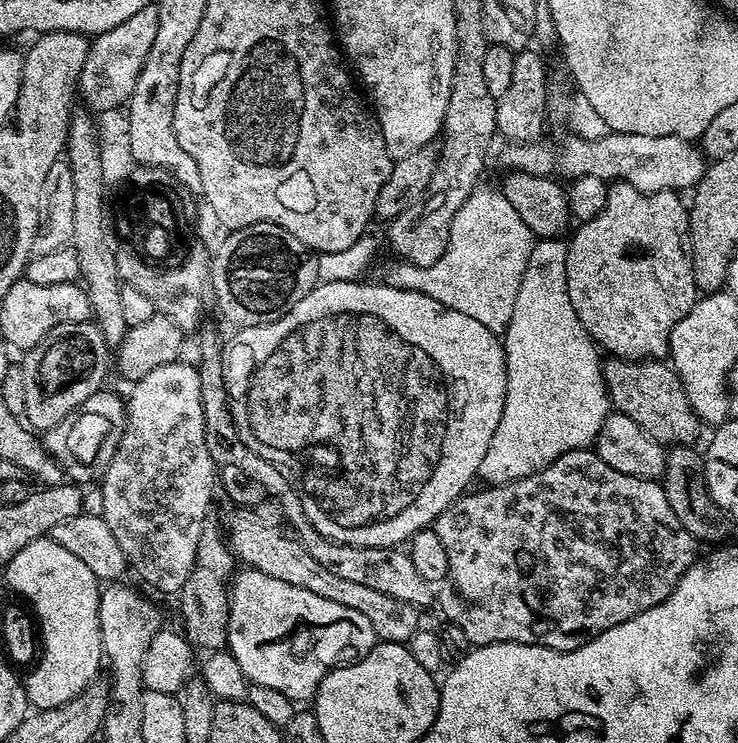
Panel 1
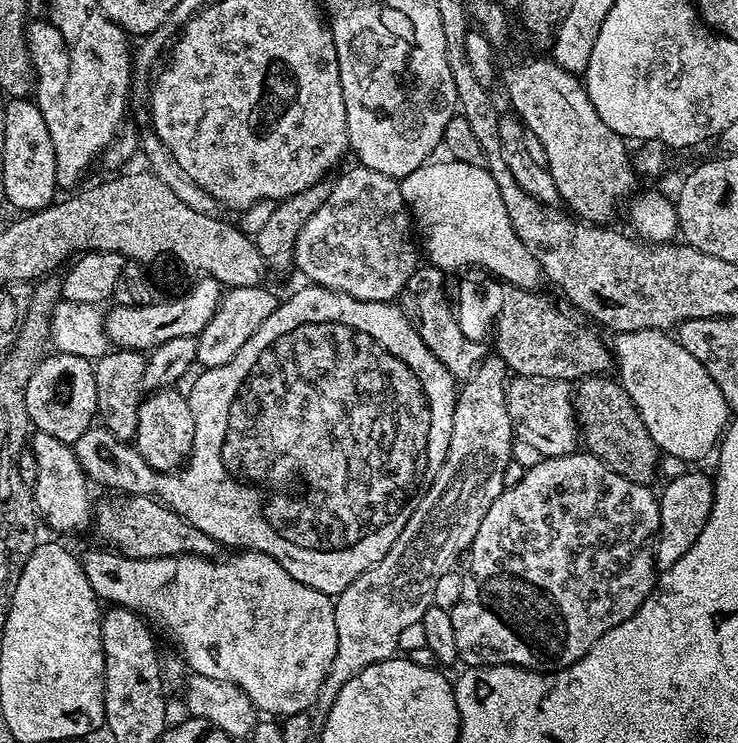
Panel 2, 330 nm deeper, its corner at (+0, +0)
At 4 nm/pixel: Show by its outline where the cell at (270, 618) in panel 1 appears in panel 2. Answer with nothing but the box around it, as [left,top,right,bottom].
[78,547,338,718]

